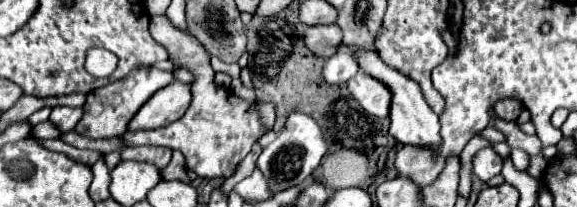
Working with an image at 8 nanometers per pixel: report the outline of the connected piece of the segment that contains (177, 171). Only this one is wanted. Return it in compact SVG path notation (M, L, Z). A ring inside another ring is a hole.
M175 150L173 156L171 156L171 162L161 170L161 178L163 178L163 180L181 180L181 182L187 182L187 184L191 184L191 186L197 186L197 184L199 184L199 178L193 178L193 176L187 172L187 168L183 170L183 166L185 166L183 154Z

